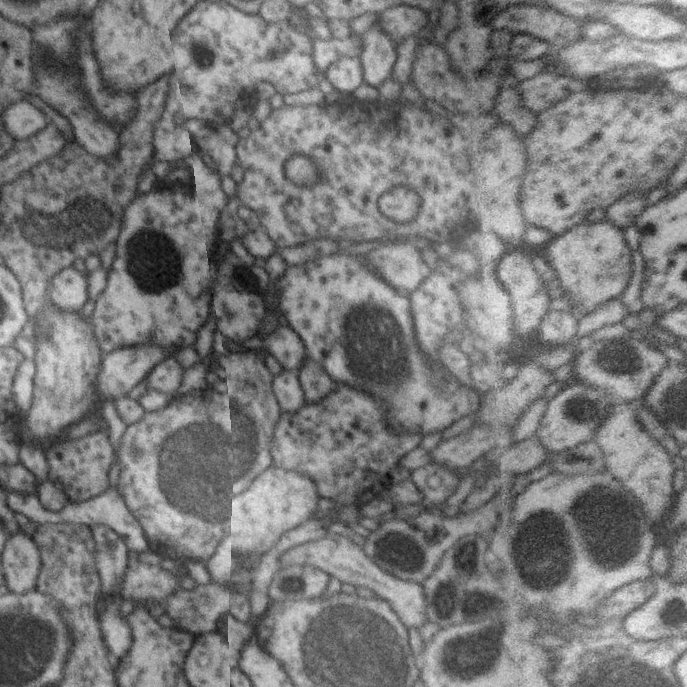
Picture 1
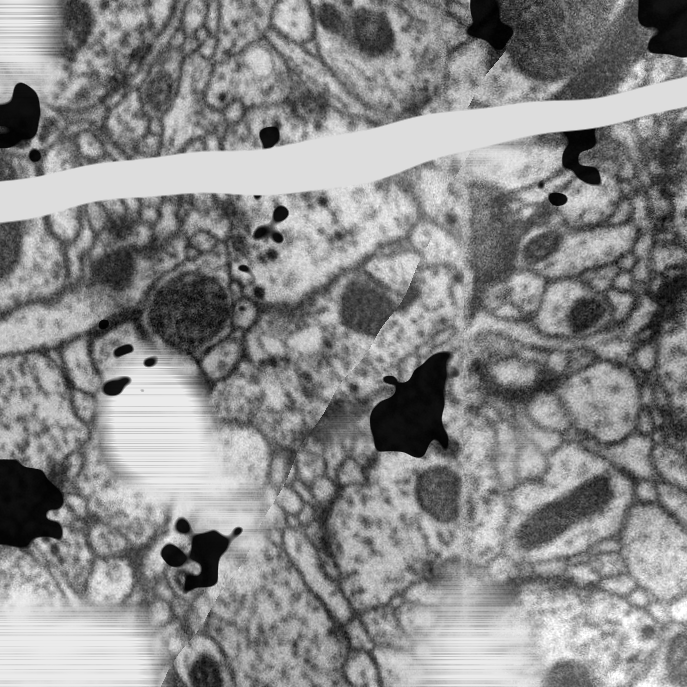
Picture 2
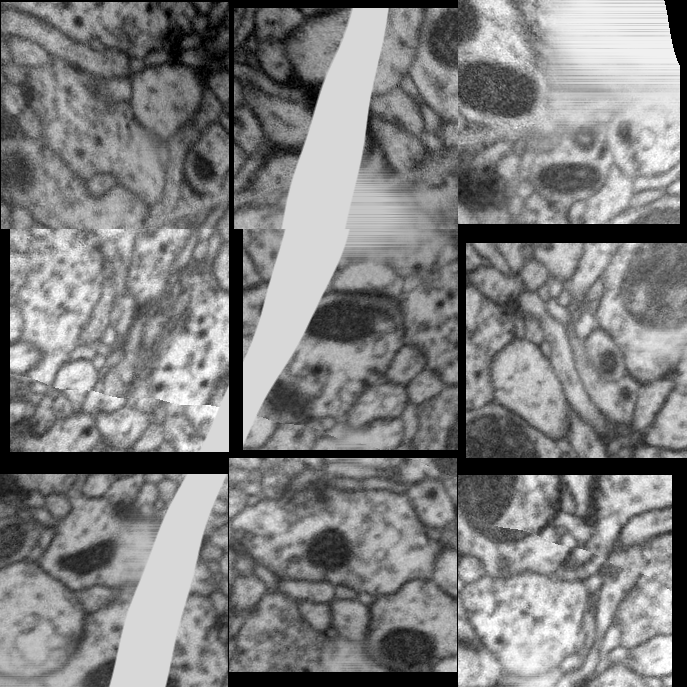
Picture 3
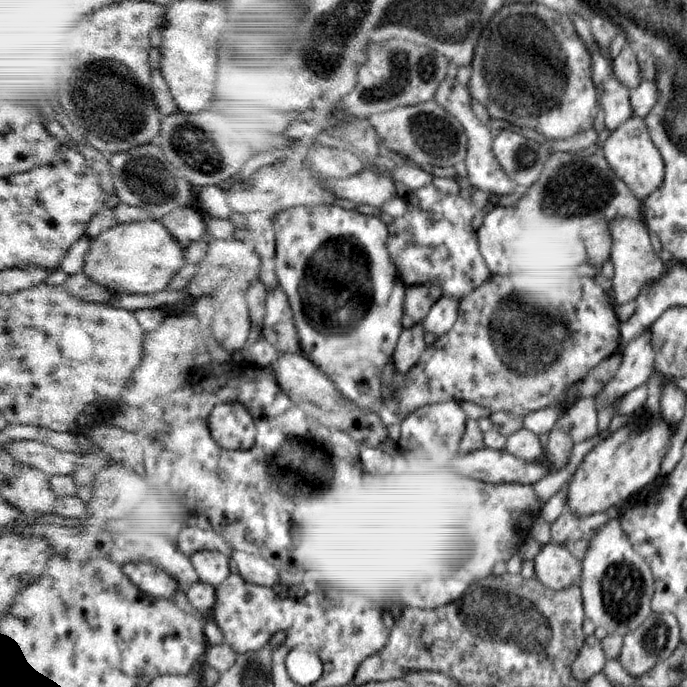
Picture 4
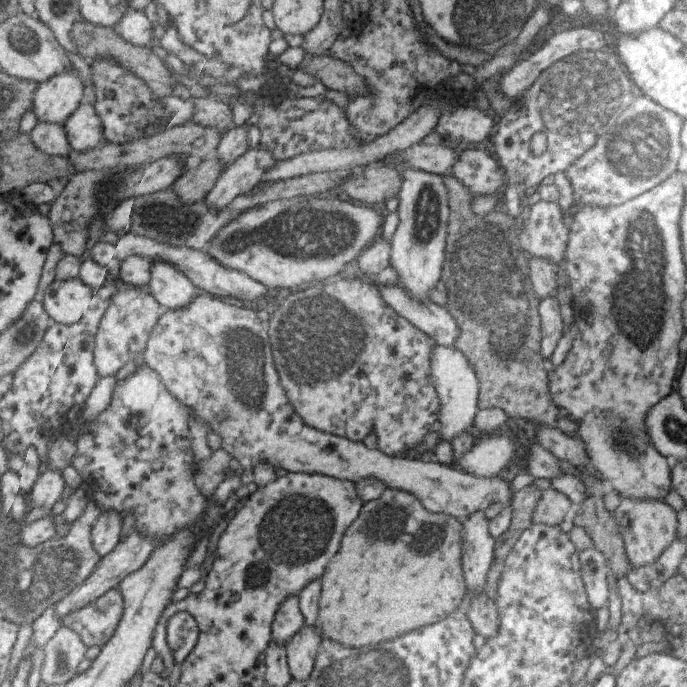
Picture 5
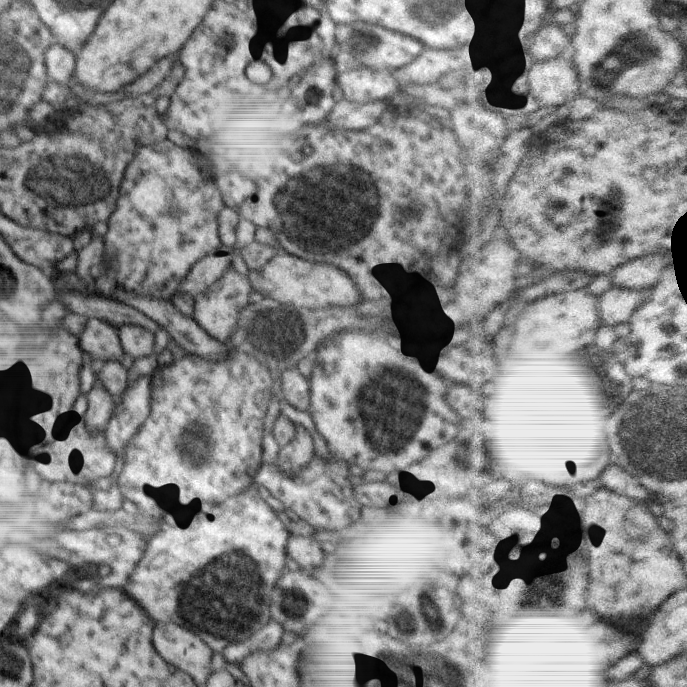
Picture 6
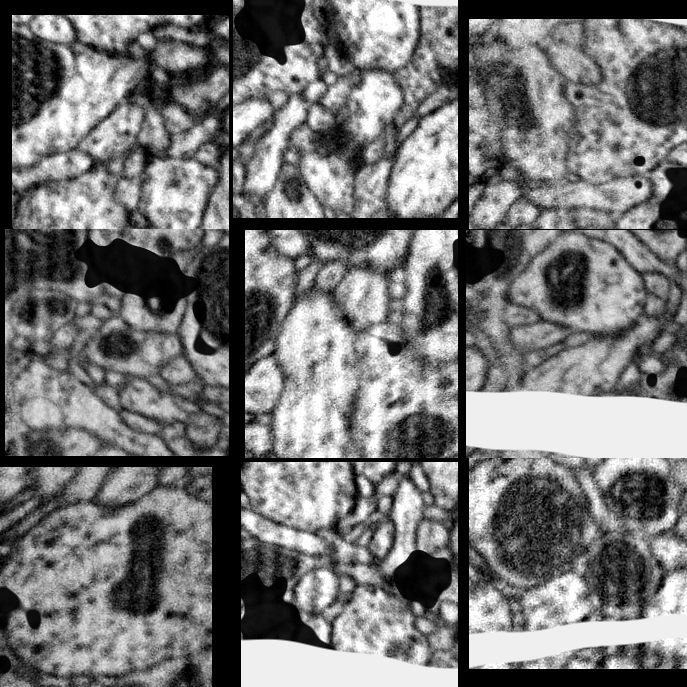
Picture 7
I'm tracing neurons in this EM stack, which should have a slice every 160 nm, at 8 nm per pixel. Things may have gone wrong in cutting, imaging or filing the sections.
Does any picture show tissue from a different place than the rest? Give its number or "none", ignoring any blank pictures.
5

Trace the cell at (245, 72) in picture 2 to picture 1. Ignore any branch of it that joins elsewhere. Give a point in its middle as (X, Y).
(327, 52)

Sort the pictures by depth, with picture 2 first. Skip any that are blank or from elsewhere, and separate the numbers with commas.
2, 3, 1, 4, 6, 7

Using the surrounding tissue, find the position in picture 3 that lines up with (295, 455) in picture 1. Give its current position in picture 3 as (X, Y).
(487, 376)

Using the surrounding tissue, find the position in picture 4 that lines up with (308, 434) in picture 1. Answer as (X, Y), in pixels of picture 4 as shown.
(445, 281)

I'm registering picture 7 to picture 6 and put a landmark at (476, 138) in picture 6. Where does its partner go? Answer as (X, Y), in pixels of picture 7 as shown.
(550, 163)

